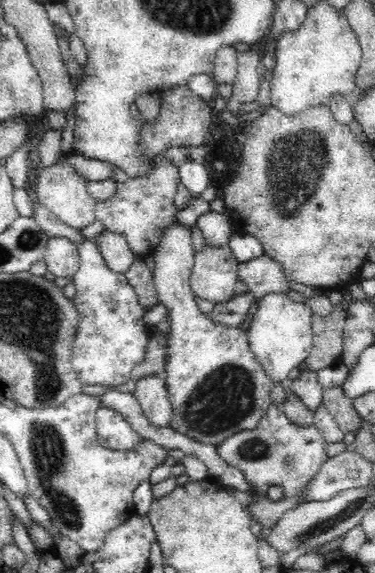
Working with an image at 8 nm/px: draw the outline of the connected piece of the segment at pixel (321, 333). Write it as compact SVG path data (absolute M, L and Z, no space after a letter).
M335 307L331 317L311 317L313 323L313 349L305 359L307 371L321 371L325 367L337 367L341 363L341 353L345 345L347 311Z

